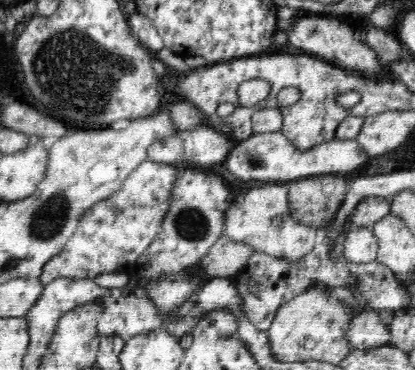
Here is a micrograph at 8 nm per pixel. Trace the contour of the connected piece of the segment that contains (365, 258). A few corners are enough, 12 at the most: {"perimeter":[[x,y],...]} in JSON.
{"perimeter":[[349,227],[345,260],[377,259],[379,243],[370,227]]}

